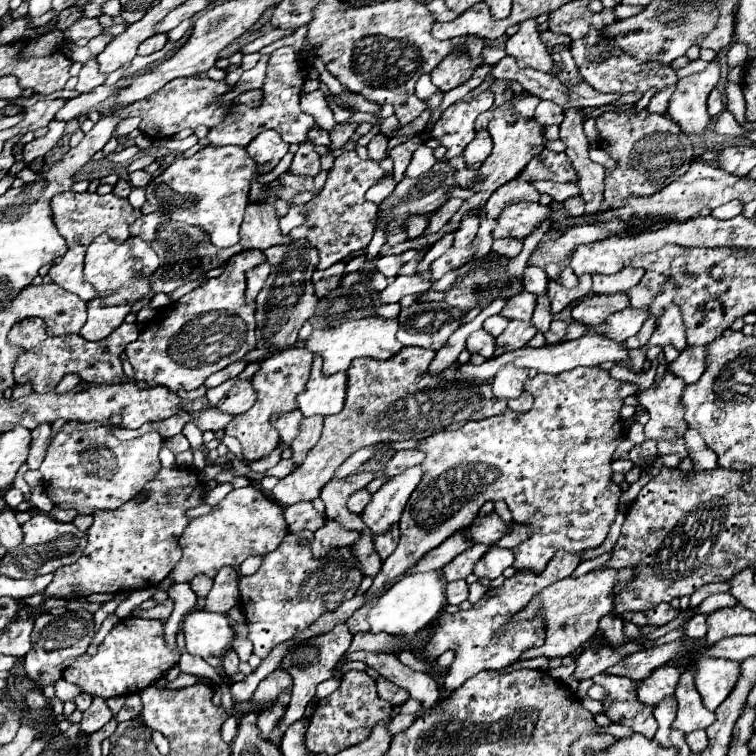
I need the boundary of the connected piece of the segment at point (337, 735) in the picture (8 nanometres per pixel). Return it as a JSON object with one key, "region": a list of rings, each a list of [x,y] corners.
{"region":[[[348,671],[340,687],[326,699],[320,699],[306,731],[306,747],[312,753],[338,753],[368,737],[370,729],[392,713],[392,705],[376,695],[374,679],[364,671]]]}

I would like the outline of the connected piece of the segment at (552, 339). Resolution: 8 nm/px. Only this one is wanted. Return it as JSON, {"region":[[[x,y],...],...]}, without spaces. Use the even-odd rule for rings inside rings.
{"region":[[[552,321],[552,325],[550,325],[550,329],[546,331],[546,341],[548,343],[560,343],[562,339],[564,339],[564,335],[566,335],[566,323],[564,321]]]}

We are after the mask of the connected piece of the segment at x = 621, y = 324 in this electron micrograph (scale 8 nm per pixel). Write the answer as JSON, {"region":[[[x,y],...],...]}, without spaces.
{"region":[[[626,307],[624,311],[620,311],[616,315],[610,315],[604,321],[608,325],[606,337],[610,337],[618,343],[624,343],[628,337],[632,337],[640,331],[640,327],[644,325],[646,319],[648,319],[648,311],[644,311],[644,309],[634,311],[632,307]]]}

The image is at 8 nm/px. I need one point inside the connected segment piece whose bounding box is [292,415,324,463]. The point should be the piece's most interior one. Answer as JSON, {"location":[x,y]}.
{"location":[311,428]}

